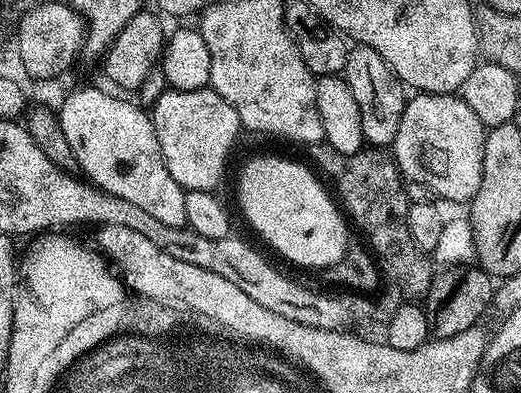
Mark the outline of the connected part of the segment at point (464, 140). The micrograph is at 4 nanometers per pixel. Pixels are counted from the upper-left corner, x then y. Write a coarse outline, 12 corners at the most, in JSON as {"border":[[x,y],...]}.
{"border":[[415,92],[392,146],[406,181],[474,200],[486,126],[461,96]]}

